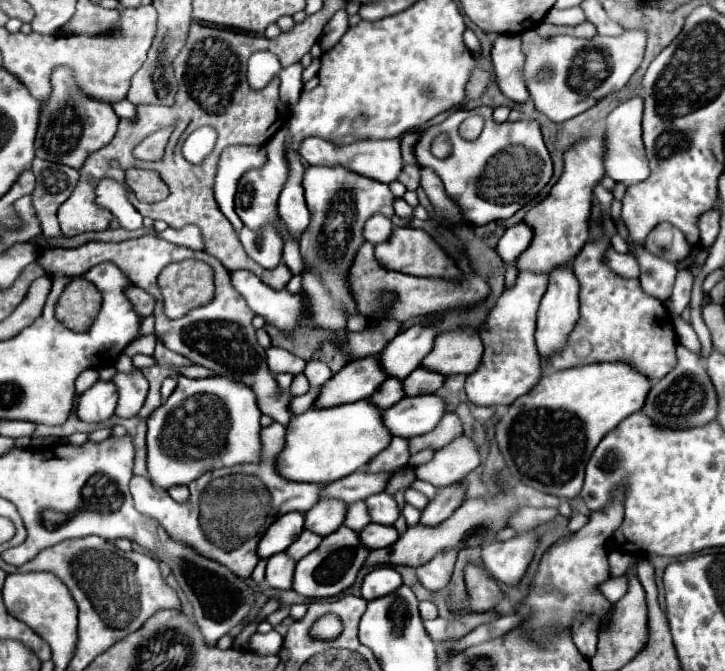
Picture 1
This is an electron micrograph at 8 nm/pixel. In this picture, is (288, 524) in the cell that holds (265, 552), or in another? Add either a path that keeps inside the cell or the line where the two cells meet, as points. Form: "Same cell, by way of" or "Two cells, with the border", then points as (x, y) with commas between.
Same cell, by way of (279, 538)

